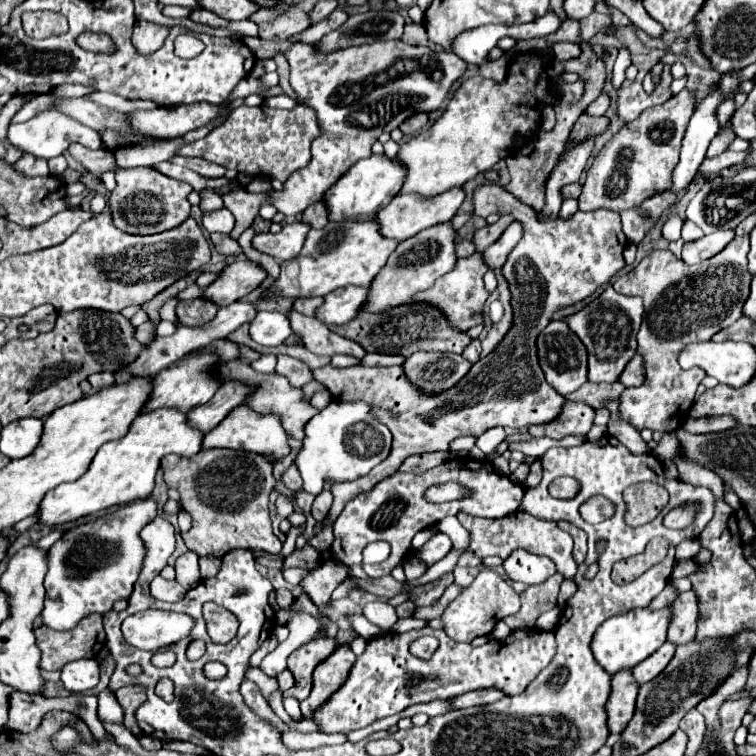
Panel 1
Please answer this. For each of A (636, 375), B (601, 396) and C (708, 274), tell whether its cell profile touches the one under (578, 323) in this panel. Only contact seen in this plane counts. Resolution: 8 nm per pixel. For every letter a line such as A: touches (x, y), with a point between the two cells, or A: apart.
A: touches (626, 365)
B: touches (602, 382)
C: touches (642, 310)

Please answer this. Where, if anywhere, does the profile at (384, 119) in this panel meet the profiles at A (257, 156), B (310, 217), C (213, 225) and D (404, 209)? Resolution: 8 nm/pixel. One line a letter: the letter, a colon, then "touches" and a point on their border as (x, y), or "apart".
A: touches (311, 142)
B: touches (309, 205)
C: touches (233, 217)
D: apart

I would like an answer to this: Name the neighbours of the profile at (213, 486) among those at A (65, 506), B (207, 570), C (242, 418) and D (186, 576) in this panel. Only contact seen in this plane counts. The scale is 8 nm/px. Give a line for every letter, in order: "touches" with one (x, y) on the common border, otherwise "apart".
A: touches (178, 455)
B: touches (210, 554)
C: touches (240, 450)
D: touches (194, 551)

